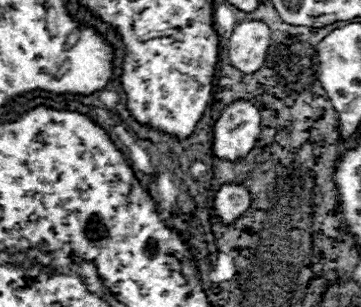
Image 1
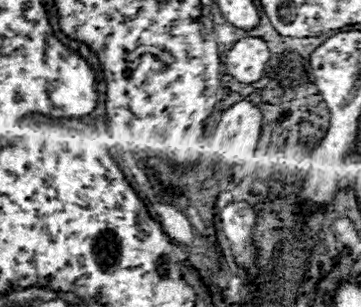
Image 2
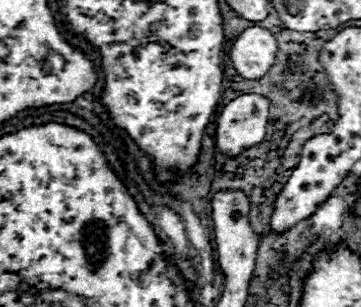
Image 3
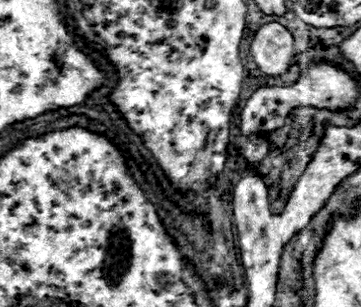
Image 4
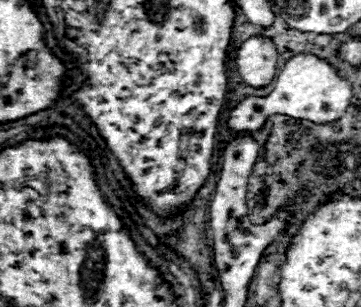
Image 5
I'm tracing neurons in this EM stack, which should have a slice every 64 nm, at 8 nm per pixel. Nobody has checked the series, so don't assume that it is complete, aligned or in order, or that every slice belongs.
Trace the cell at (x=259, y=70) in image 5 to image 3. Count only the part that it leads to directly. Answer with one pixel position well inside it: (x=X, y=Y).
(x=252, y=54)

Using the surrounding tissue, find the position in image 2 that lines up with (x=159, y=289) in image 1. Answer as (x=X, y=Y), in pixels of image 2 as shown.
(x=173, y=300)

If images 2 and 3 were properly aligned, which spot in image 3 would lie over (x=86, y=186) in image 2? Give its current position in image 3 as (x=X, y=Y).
(x=74, y=171)

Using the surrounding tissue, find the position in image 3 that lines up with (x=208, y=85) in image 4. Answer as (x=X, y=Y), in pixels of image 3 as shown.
(x=189, y=93)

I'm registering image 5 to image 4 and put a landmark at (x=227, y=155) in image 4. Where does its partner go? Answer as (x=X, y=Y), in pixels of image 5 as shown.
(x=207, y=163)

